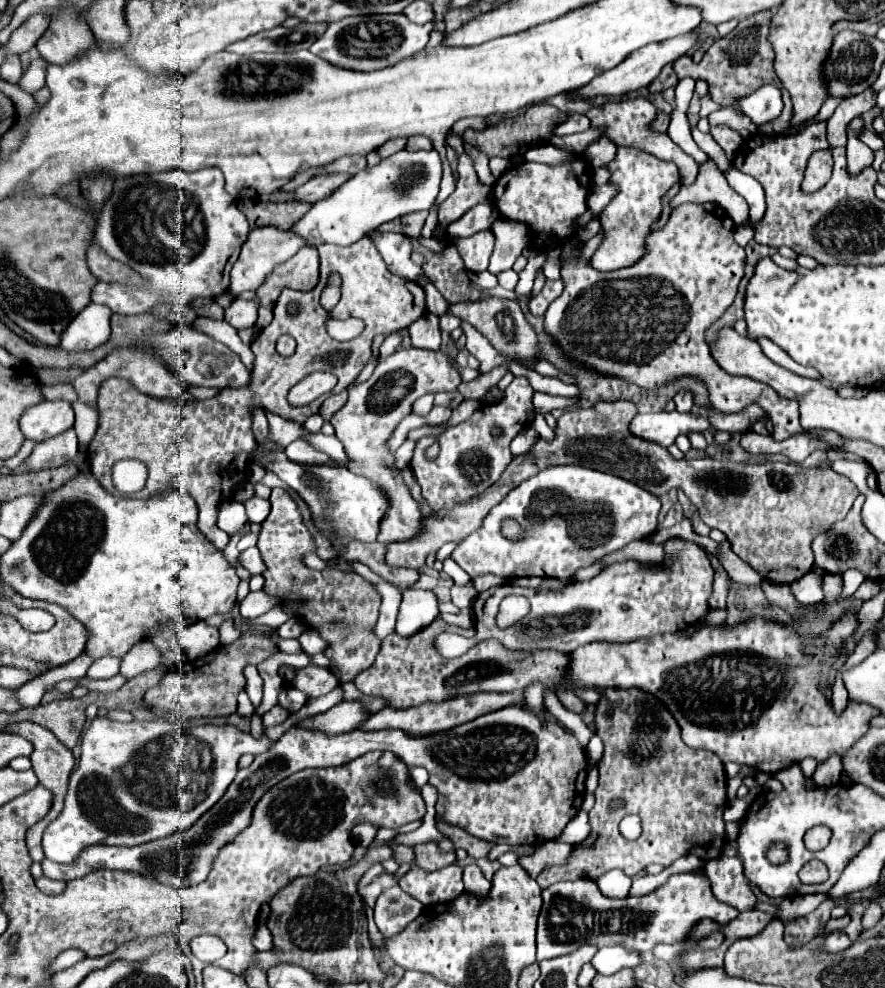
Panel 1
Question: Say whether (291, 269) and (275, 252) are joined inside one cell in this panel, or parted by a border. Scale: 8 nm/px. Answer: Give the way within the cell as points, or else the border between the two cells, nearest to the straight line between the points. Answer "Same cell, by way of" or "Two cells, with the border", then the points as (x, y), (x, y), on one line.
Two cells, with the border (256, 291), (263, 284), (266, 276), (278, 264), (289, 260), (300, 248), (305, 247)

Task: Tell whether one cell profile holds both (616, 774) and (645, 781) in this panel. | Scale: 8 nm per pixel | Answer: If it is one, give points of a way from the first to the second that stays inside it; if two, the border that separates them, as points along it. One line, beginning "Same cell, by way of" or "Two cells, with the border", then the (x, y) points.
Same cell, by way of (646, 775)

